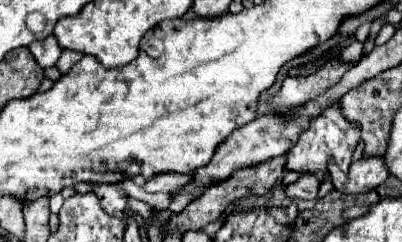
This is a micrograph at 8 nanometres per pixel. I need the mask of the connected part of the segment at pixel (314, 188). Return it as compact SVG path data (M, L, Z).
M304 174L304 176L300 176L300 180L286 186L286 196L302 198L302 200L316 200L318 188L320 188L320 180L314 174Z

